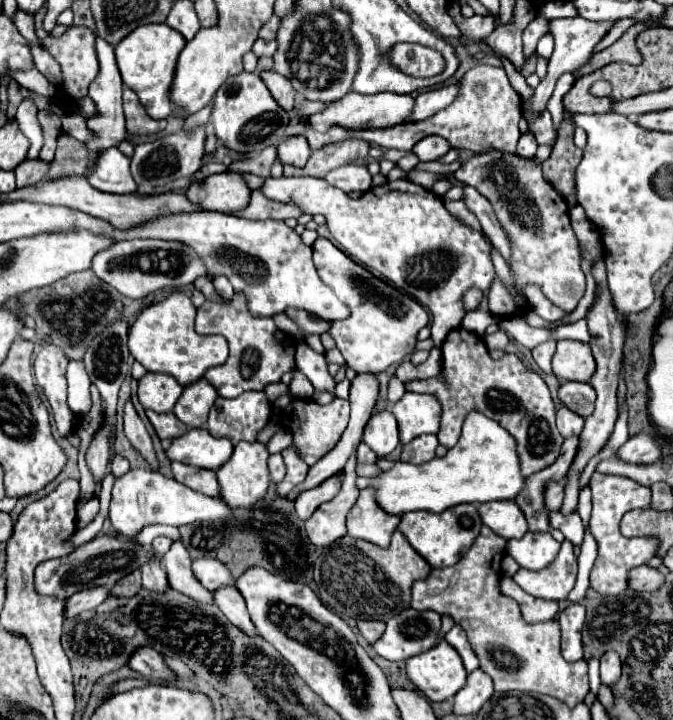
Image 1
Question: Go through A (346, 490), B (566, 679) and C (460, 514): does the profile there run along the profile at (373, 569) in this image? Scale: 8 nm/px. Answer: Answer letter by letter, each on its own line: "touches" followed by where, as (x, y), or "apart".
A: touches (335, 541)
B: touches (413, 583)
C: touches (414, 548)

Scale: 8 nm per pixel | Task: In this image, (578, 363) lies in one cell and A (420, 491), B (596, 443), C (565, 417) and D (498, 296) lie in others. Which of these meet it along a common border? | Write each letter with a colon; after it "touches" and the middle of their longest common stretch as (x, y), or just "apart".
A: apart
B: touches (594, 361)
C: apart
D: apart

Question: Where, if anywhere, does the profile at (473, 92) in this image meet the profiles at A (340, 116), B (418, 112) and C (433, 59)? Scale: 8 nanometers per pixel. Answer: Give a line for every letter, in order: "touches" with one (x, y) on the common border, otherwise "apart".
A: touches (375, 128)
B: touches (439, 109)
C: apart

